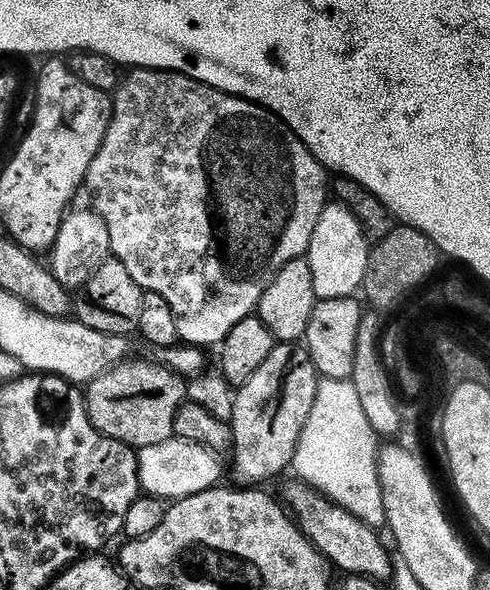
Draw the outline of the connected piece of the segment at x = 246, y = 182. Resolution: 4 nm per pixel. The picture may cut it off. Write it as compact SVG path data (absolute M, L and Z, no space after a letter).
M131 68L122 75L119 85L116 86L113 91L113 97L111 98L111 122L107 125L107 131L101 140L101 148L97 148L93 160L89 160L89 168L87 169L85 179L85 194L87 190L88 196L91 197L91 202L89 202L90 209L100 214L108 226L109 244L111 245L110 253L114 255L114 257L119 258L121 264L125 264L125 268L129 268L129 276L133 276L133 280L137 280L137 284L142 290L152 290L161 296L165 296L165 300L173 308L173 316L177 320L179 342L193 347L206 348L205 346L213 345L212 347L214 347L216 344L222 343L223 337L229 332L229 328L233 328L233 324L237 324L237 320L248 317L248 315L258 307L261 292L265 292L267 285L275 278L275 273L278 272L285 263L294 258L306 255L307 239L310 238L313 228L317 224L317 216L321 216L324 206L328 205L329 202L329 178L327 182L327 177L329 177L328 171L315 159L313 152L309 152L309 148L305 143L300 140L276 114L271 113L270 110L259 105L259 103L251 102L248 98L239 98L236 94L230 94L224 90L218 90L209 84L205 84L201 80L193 80L181 72Z

